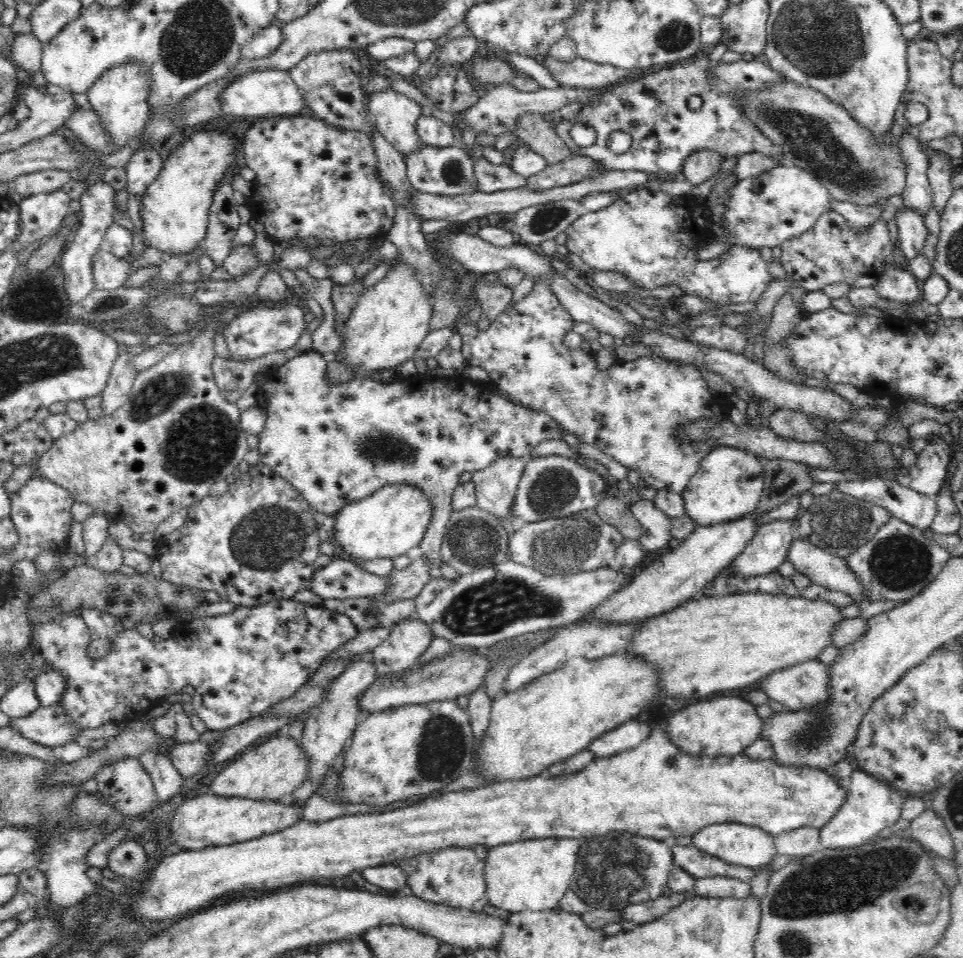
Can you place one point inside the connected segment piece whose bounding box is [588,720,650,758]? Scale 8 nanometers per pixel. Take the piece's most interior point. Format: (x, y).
(630, 734)

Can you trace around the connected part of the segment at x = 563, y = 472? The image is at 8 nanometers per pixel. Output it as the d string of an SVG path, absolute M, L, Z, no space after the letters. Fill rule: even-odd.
M558 454L531 458L515 492L511 514L520 524L543 521L547 518L564 518L583 510L595 508L611 490L600 474L586 465Z

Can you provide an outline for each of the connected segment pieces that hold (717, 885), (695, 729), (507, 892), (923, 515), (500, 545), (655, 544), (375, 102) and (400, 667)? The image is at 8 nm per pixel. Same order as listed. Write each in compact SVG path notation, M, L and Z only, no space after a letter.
M728 876L697 878L693 890L696 895L712 898L745 899L751 894L750 883Z
M716 698L716 700L700 700L691 702L683 709L676 711L670 718L668 737L686 754L706 756L734 756L743 753L748 746L760 738L764 722L756 713L756 706L750 701L740 698Z
M550 837L491 847L484 868L488 903L510 913L558 907L564 893L570 889L580 851L581 840L575 838Z
M872 476L863 480L848 480L837 483L840 492L856 498L880 505L888 509L894 517L918 527L920 530L929 529L937 513L937 495L926 495L902 486L898 481L890 478Z
M477 505L453 512L446 526L441 544L441 562L453 566L460 575L472 574L482 567L492 567L495 562L506 562L509 553L509 536L496 516Z
M641 499L629 503L630 510L634 518L642 527L642 536L639 541L646 552L661 550L663 552L670 549L670 517L660 510L654 501Z
M389 88L367 95L367 111L380 133L405 158L423 146L417 134L417 121L422 108L417 102Z
M417 614L400 620L392 628L389 638L373 651L376 675L392 676L414 667L433 638L432 630Z

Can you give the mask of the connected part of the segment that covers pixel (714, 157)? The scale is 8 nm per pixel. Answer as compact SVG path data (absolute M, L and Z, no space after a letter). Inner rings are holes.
M698 150L696 154L690 154L684 164L683 174L686 179L697 186L714 177L719 172L720 164L724 161L720 154L712 150Z

